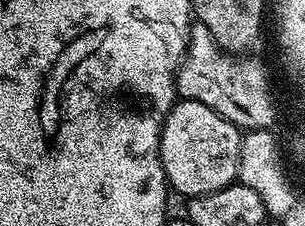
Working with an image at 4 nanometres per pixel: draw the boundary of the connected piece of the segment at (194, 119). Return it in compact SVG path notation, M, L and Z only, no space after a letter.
M178 99L161 123L159 158L170 189L184 198L206 196L238 179L242 129L203 102Z

